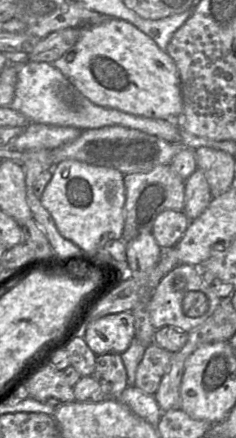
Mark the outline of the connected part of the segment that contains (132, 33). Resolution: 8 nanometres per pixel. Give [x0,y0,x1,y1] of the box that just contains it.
[52,17,183,125]

